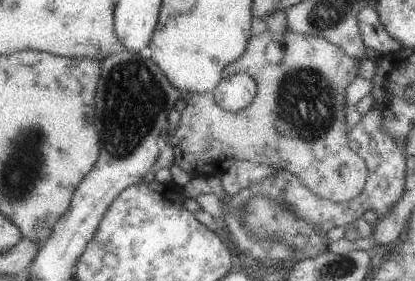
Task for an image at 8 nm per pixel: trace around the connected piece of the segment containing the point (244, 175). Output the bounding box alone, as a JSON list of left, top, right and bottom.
[220,160,273,196]

